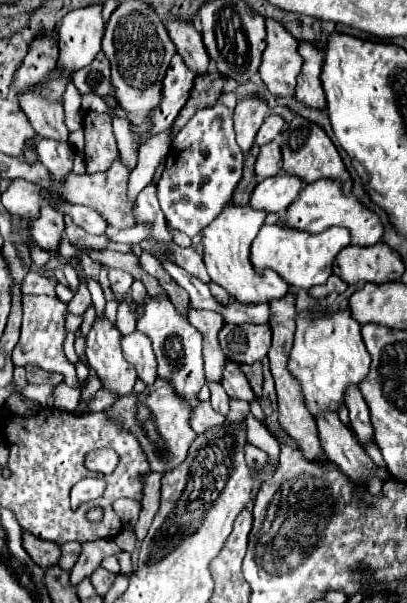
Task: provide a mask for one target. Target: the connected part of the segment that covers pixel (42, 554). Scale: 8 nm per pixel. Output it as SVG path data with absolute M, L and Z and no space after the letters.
M23 532L23 548L31 556L31 560L41 568L45 568L45 564L49 564L51 556L55 556L53 542L41 542L39 538L33 538L33 534L29 534L29 532Z

